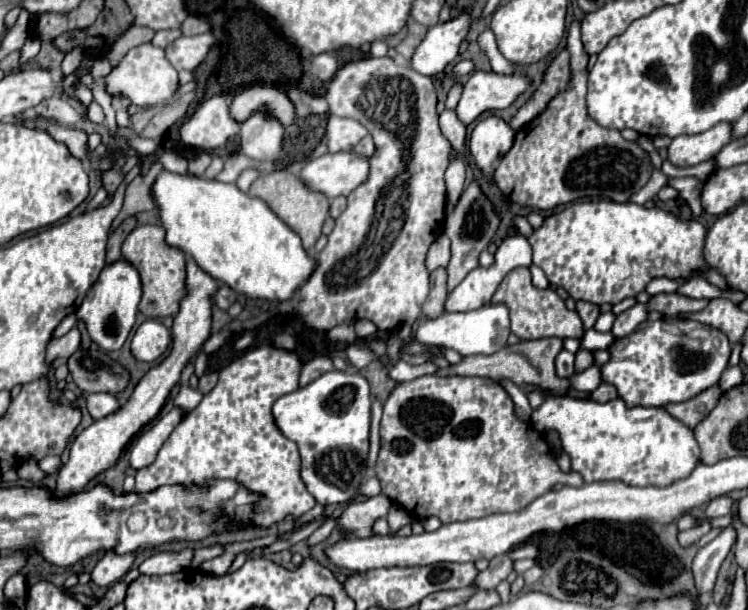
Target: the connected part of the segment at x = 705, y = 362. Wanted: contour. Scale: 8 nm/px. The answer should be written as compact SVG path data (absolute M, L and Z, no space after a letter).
M667 318L667 320L647 320L643 324L639 324L639 328L635 332L631 332L629 336L623 338L615 338L607 352L611 354L609 362L601 366L601 382L613 384L617 388L617 394L621 400L625 400L625 404L629 408L633 406L659 406L665 408L667 404L673 402L685 402L693 396L697 396L699 392L707 390L709 386L719 382L721 372L727 368L729 364L729 354L731 354L731 344L727 340L727 336L707 324L695 322L695 320L675 320L675 318Z

